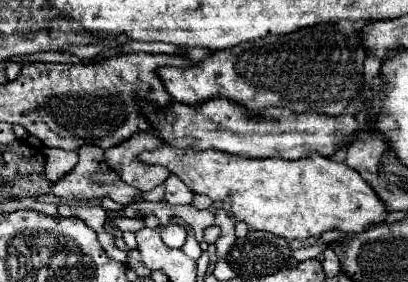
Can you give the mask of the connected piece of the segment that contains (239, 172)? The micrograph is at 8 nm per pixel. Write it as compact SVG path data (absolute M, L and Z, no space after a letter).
M163 143L159 149L143 151L137 159L167 167L193 193L207 195L213 201L227 201L235 219L245 221L249 229L269 231L285 239L303 241L335 227L345 233L361 233L369 223L379 223L387 217L385 205L355 169L321 155L297 161L275 157L245 159L215 149L177 149Z

